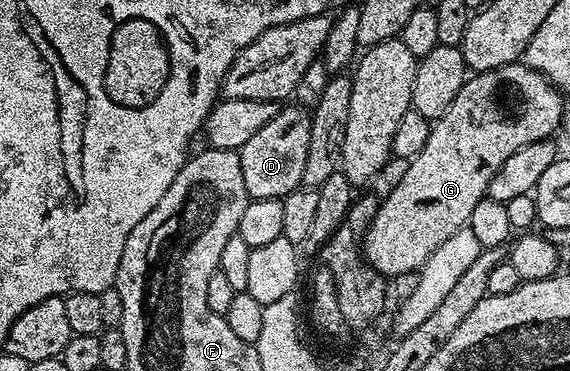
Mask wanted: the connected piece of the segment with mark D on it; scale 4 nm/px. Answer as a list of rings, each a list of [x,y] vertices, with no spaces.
[[[296,103],[289,104],[278,108],[275,119],[271,119],[271,123],[266,123],[260,131],[255,131],[255,135],[251,135],[251,139],[247,139],[239,150],[243,184],[252,200],[282,198],[302,188],[307,146],[311,143],[311,113],[308,108]]]

